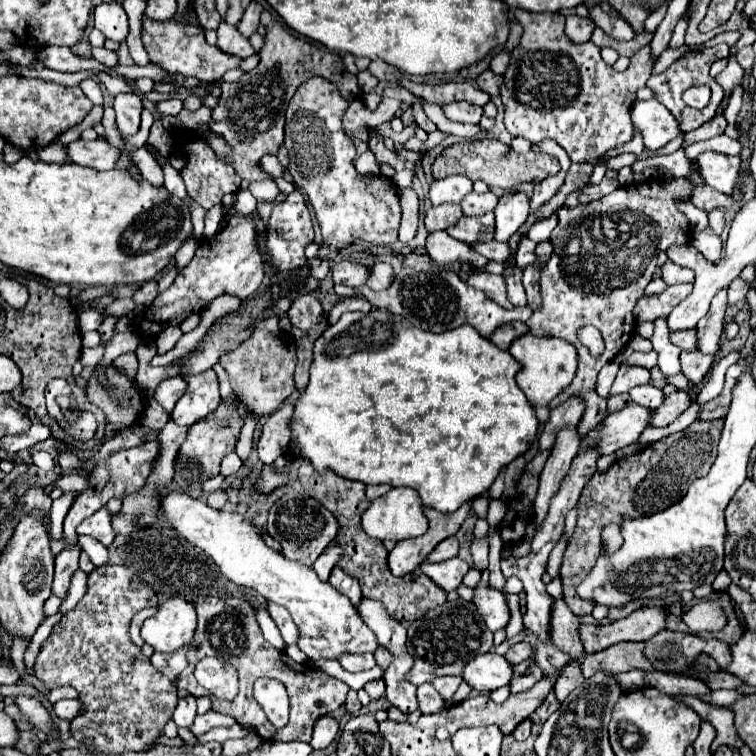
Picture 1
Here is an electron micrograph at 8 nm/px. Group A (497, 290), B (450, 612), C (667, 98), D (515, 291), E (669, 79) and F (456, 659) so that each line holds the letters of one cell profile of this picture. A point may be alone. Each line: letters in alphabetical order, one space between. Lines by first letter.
A
B F
C E
D

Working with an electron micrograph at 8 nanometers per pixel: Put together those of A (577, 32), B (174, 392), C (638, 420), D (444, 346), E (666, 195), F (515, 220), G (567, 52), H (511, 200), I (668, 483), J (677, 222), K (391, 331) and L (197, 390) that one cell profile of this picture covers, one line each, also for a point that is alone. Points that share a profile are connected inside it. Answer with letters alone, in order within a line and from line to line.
A
B
C
D K
E J
F H
G
I
L

